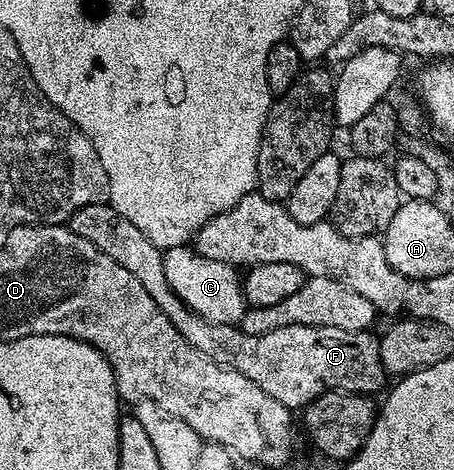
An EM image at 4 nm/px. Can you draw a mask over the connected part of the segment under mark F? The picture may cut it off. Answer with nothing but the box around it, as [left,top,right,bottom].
[68,202,388,411]

